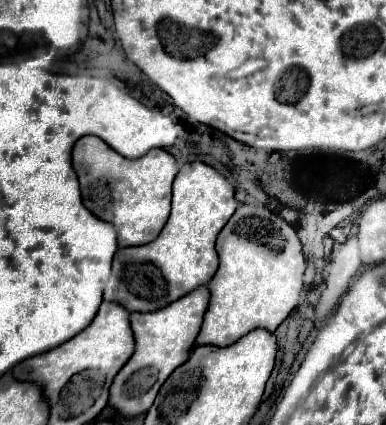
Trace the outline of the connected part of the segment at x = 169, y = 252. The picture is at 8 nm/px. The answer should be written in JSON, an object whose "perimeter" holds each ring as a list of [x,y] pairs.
{"perimeter":[[[202,161],[182,165],[172,187],[172,213],[168,223],[152,243],[146,243],[140,247],[124,247],[116,251],[116,257],[112,263],[112,277],[106,283],[104,299],[118,301],[128,311],[154,311],[170,305],[172,301],[184,297],[196,287],[206,285],[218,269],[218,255],[214,249],[216,237],[222,231],[222,227],[228,223],[228,219],[234,215],[236,207],[238,207],[238,201],[234,199],[234,187],[220,171],[216,171],[214,167]]]}

